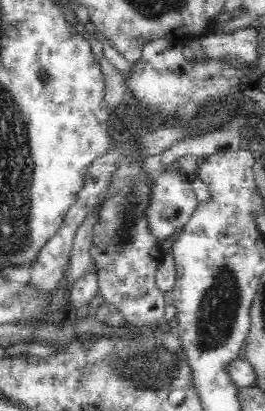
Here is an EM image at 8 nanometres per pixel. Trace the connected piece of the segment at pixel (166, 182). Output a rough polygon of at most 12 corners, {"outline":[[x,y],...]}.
{"outline":[[175,165],[157,173],[148,218],[162,242],[199,202]]}

